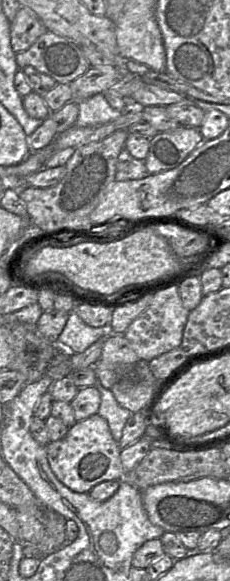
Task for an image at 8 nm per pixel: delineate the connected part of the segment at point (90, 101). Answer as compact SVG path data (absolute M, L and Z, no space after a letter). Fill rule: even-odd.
M102 93L78 102L79 113L75 123L78 127L89 127L109 123L122 115L122 112L113 109Z

